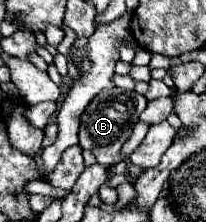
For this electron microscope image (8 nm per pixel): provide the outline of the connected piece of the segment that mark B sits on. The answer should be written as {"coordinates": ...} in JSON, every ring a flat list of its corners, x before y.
{"coordinates":[[105,89,101,91,85,109,85,113,81,115,81,129,79,129,79,145,83,149,93,151,95,159,101,161,101,165,111,165,117,161,125,161,119,153,121,153,121,145,129,139,135,123,139,121,141,111,145,109,147,99,145,95,137,93,137,91,127,91,127,89]]}

